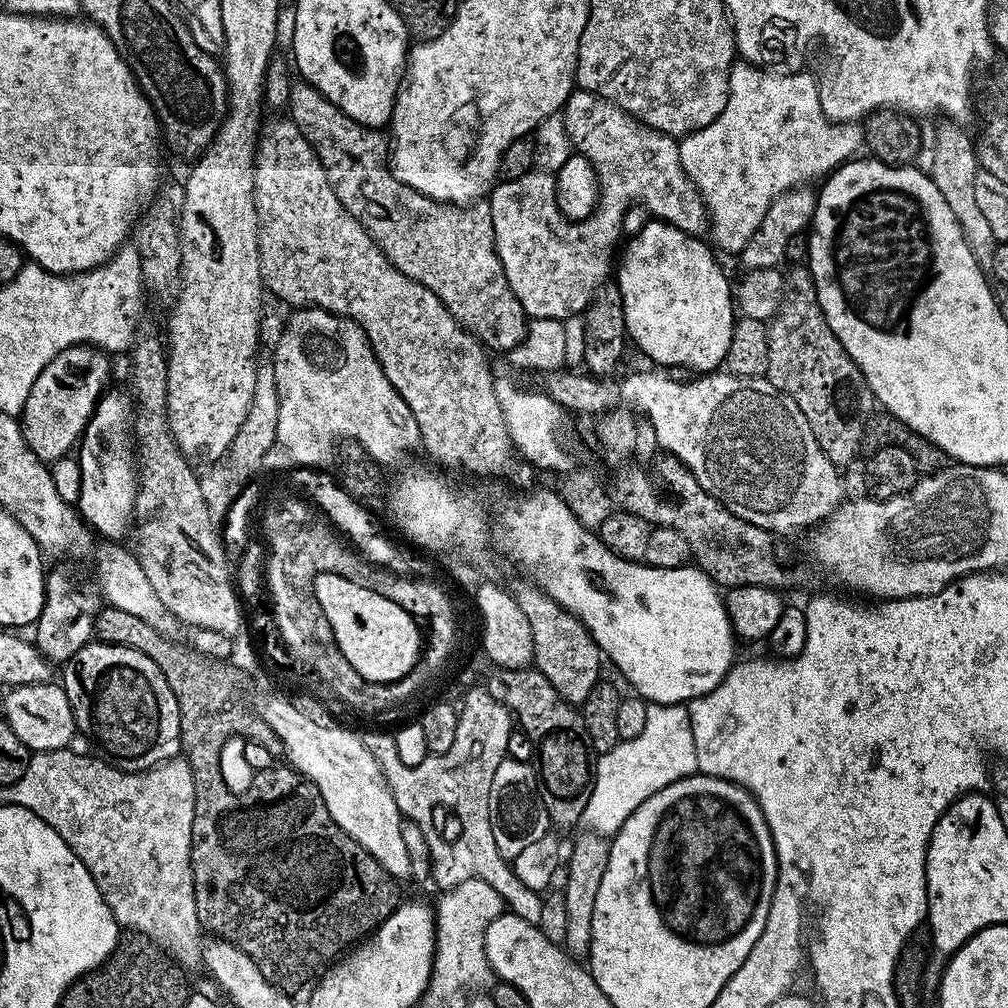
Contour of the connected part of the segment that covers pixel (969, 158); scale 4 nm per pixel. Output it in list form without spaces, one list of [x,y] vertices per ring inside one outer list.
[[[949,120],[943,123],[934,130],[936,151],[930,176],[938,186],[939,193],[945,198],[947,206],[953,211],[955,220],[971,246],[975,260],[982,268],[988,270],[995,265],[994,252],[998,241],[994,238],[994,233],[975,199],[974,181],[980,171],[978,152],[977,149],[974,150],[969,136],[961,129],[963,127],[959,123]]]

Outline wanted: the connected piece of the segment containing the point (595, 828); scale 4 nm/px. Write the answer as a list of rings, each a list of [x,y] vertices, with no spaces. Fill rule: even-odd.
[[[649,703],[640,736],[620,741],[611,751],[601,753],[594,766],[593,782],[587,793],[581,825],[604,838],[614,836],[626,818],[658,790],[697,773],[697,748],[688,709],[681,704]]]

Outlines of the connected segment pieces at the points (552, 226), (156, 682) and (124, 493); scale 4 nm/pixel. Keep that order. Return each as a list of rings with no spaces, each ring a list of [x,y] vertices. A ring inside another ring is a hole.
[[[581,88],[568,96],[562,115],[573,149],[587,157],[596,172],[598,203],[594,212],[582,221],[566,219],[557,206],[555,175],[541,170],[497,183],[488,198],[495,252],[503,266],[503,279],[513,298],[515,296],[523,310],[537,321],[556,319],[566,322],[568,318],[587,311],[610,274],[616,246],[624,236],[625,217],[633,204],[643,205],[655,219],[674,225],[688,236],[703,237],[710,228],[705,202],[682,166],[680,143],[675,137],[646,127],[616,104]]]
[[[89,642],[63,668],[62,685],[72,701],[77,729],[93,736],[106,751],[113,752],[117,756],[114,760],[116,767],[123,772],[144,772],[147,768],[157,768],[181,755],[180,711],[174,698],[174,690],[170,690],[170,682],[166,682],[162,670],[154,662],[150,662],[146,654],[115,644]]]
[[[109,390],[100,397],[78,445],[78,511],[85,525],[93,529],[96,527],[104,538],[112,542],[119,541],[119,536],[133,523],[138,487],[138,453],[134,447],[134,400],[127,391],[124,392]]]

